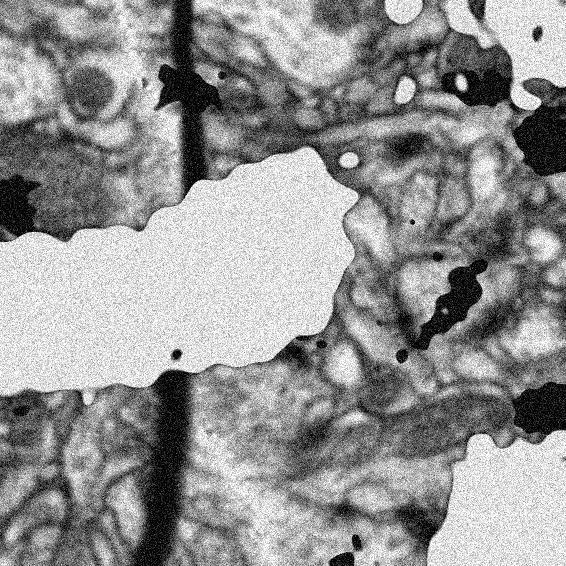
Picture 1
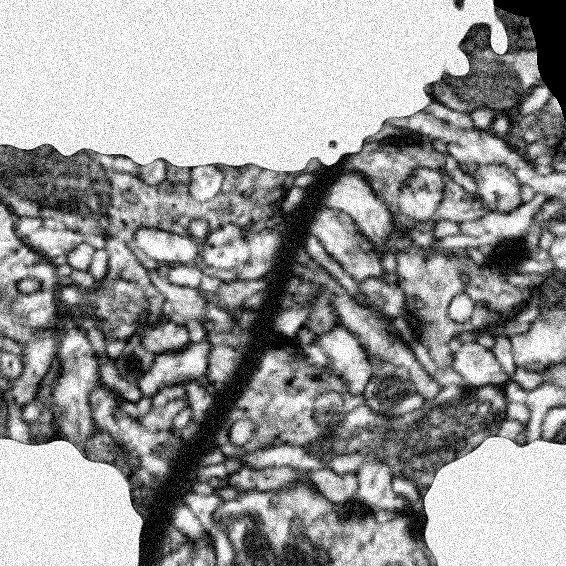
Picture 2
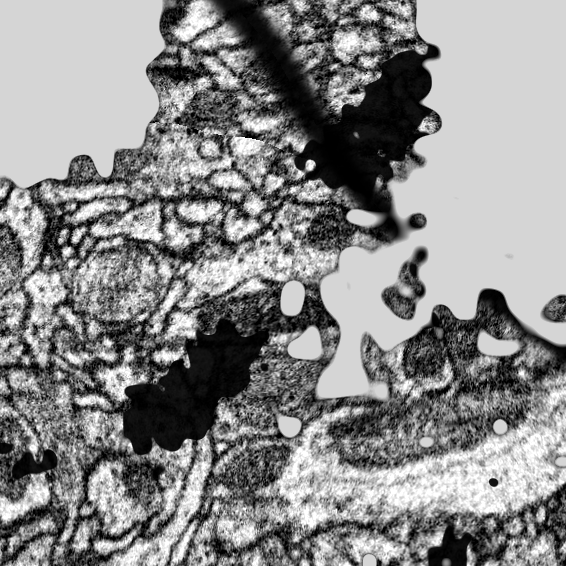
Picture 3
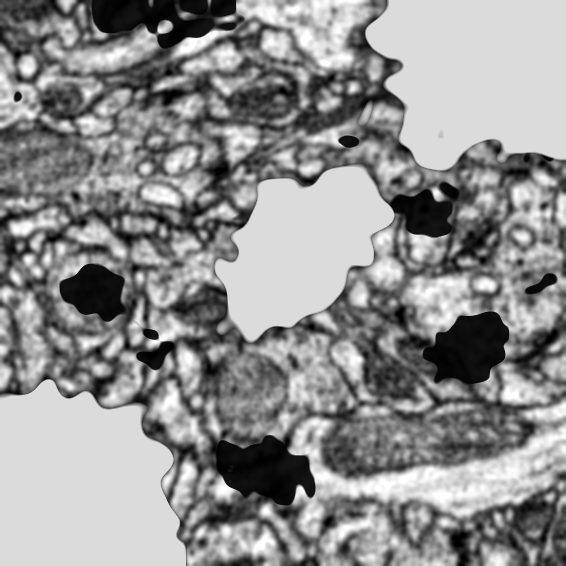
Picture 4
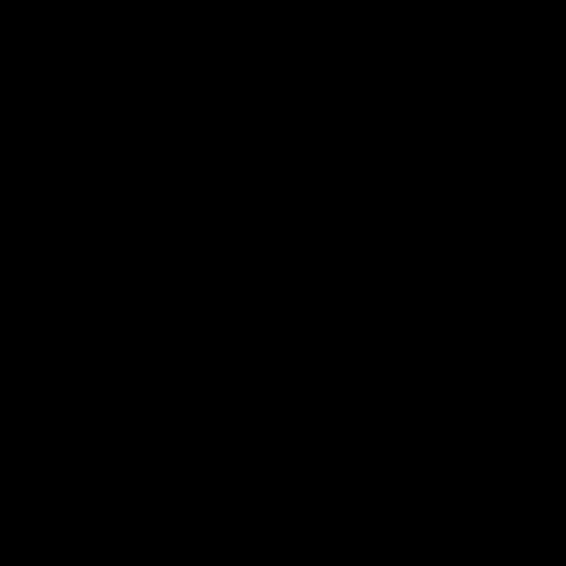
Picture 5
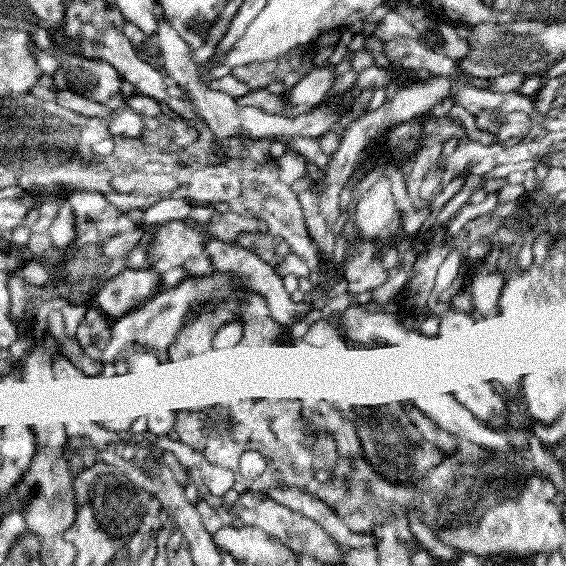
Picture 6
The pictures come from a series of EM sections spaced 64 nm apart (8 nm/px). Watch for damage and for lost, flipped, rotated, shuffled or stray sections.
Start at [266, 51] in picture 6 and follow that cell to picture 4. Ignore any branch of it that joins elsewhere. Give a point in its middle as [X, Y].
[320, 8]

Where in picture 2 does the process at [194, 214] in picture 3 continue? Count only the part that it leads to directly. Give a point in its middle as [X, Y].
[183, 276]

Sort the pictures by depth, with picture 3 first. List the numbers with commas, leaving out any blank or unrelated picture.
3, 4, 1, 2, 6

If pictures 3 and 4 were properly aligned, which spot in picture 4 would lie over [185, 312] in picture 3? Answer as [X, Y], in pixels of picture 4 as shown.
[161, 311]

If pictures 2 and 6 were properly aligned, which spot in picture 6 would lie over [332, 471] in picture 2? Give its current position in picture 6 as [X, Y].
[344, 537]

